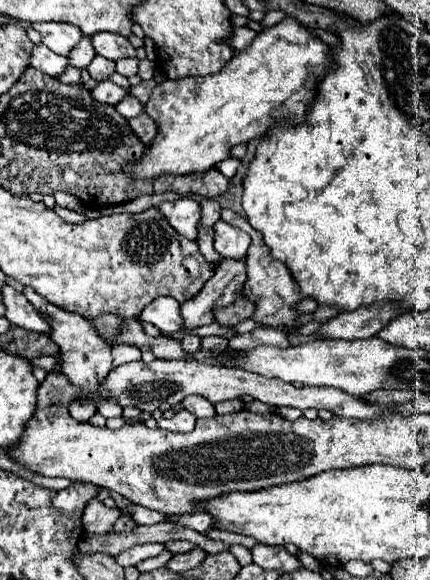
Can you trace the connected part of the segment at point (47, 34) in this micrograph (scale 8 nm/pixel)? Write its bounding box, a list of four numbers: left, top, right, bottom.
[33,22,83,56]

